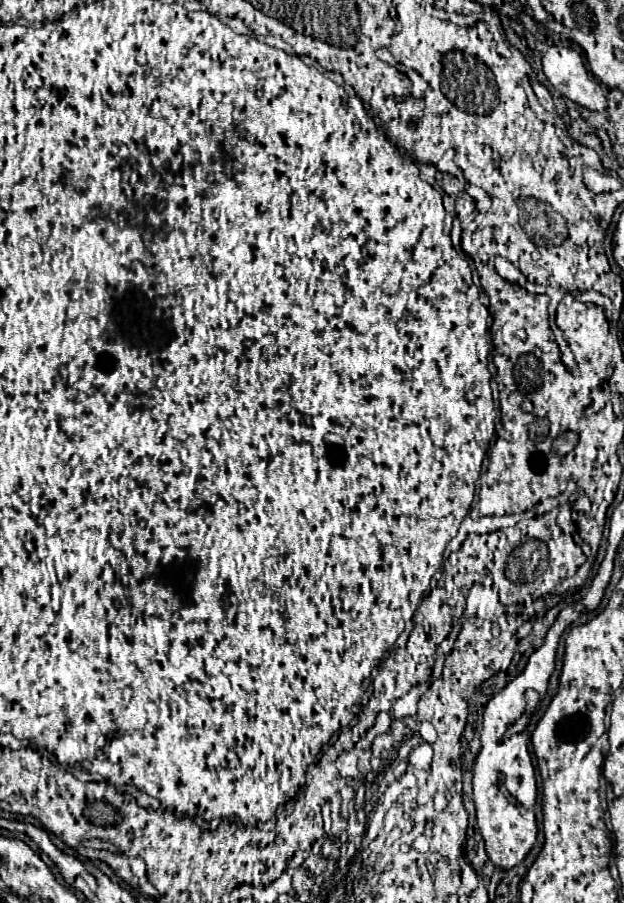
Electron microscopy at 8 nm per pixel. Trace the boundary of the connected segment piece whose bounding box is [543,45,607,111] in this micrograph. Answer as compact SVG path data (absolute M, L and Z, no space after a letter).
M559 45L549 47L543 55L543 73L549 83L573 103L589 111L607 109L607 97L603 95L601 85L587 73L581 55L575 49Z

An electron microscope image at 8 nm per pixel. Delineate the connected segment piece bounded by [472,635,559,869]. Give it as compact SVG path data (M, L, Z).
M547 635L543 645L529 657L523 673L519 673L505 689L501 689L485 707L481 743L483 749L475 759L473 773L473 801L477 807L477 824L481 829L489 859L499 869L511 869L519 865L537 837L535 823L535 799L537 781L531 755L527 751L527 733L507 735L507 729L517 723L525 711L525 689L533 687L539 693L547 693L549 677L555 671L555 651L559 635Z

